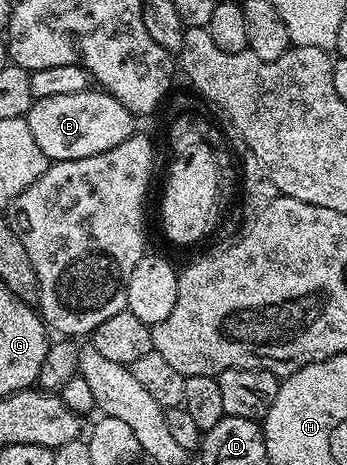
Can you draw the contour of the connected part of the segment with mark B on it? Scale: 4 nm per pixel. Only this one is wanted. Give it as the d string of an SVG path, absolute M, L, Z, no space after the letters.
M103 90L54 94L54 98L36 100L26 119L30 134L34 134L34 142L42 146L42 154L46 154L52 162L102 154L102 150L110 150L134 134L134 114L126 110L118 98Z

